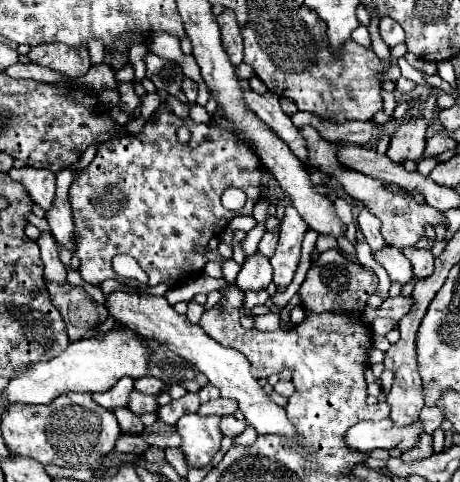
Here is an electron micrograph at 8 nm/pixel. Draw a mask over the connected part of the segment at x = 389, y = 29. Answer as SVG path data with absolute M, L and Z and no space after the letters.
M381 16L379 28L381 28L381 38L385 40L385 44L387 44L389 48L405 42L405 32L403 32L403 28L401 28L393 18Z

